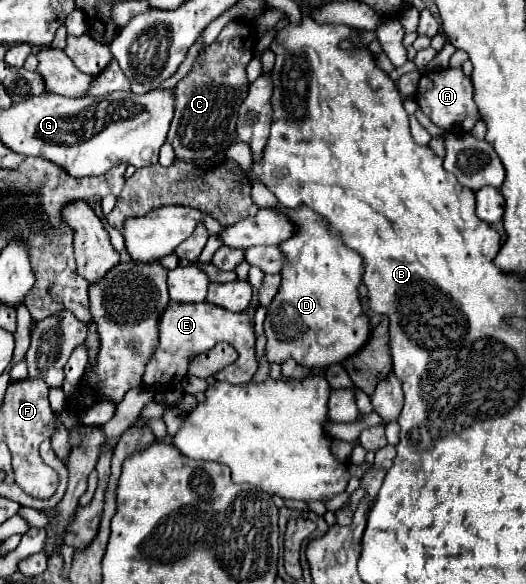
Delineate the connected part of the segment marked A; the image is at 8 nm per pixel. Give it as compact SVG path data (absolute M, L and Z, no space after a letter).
M462 69L426 71L418 83L416 101L418 101L420 109L432 119L432 123L446 131L454 131L454 127L464 131L468 121L470 121L470 131L472 131L476 121L480 121L480 117L482 117L476 103L472 103L472 81L470 81L470 77L466 77L462 73Z

